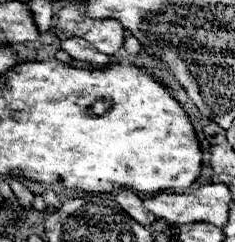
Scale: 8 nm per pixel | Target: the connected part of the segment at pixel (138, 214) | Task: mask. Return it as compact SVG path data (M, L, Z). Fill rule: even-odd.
M127 188L119 190L119 192L115 194L115 202L117 202L135 222L139 222L139 224L143 224L143 226L151 226L151 224L155 222L155 216L151 216L151 212L147 212L147 210L143 208L143 200L141 200L133 190L127 190Z

